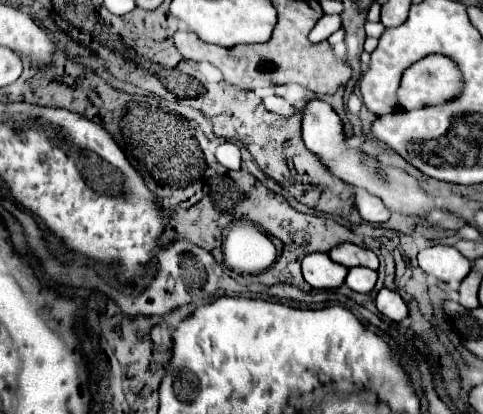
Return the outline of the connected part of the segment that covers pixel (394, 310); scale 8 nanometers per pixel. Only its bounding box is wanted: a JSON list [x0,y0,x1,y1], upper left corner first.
[376,288,408,322]

